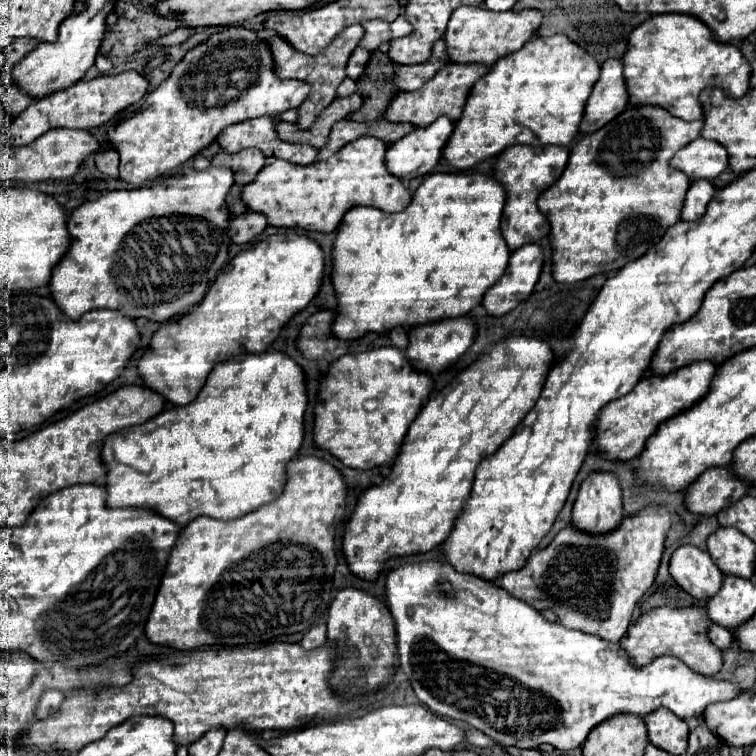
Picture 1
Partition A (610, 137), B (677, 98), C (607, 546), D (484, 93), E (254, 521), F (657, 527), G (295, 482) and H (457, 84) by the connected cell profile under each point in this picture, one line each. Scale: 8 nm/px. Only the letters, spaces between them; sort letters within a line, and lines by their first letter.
A
B
C F
D
E G
H

